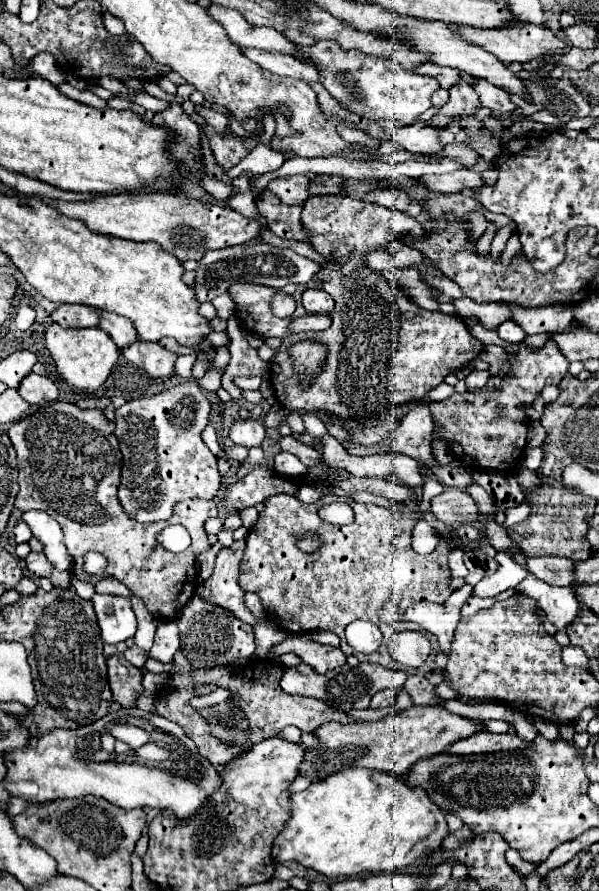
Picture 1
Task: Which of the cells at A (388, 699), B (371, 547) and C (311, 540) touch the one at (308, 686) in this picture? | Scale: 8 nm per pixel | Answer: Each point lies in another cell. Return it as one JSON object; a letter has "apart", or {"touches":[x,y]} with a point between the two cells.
{"A":{"touches":[381,690]},"B":{"touches":[384,666]},"C":"apart"}

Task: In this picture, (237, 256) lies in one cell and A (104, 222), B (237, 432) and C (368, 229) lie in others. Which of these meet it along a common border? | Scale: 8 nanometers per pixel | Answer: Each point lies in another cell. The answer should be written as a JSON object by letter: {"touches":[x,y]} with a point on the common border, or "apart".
{"A":{"touches":[222,248]},"B":"apart","C":{"touches":[272,286]}}

